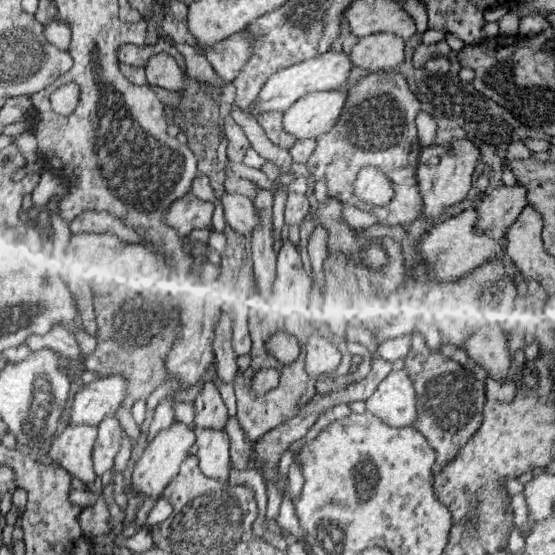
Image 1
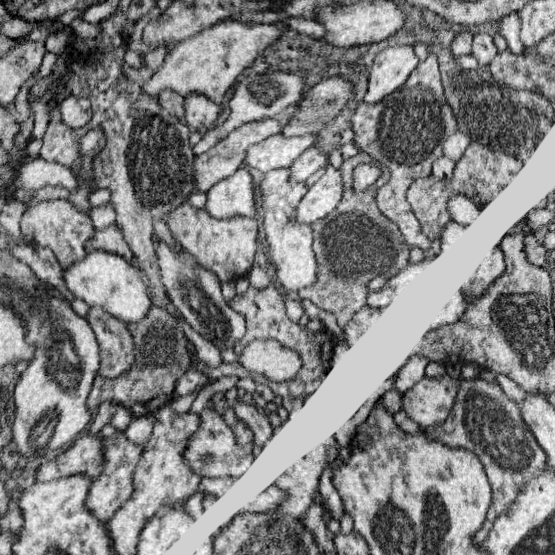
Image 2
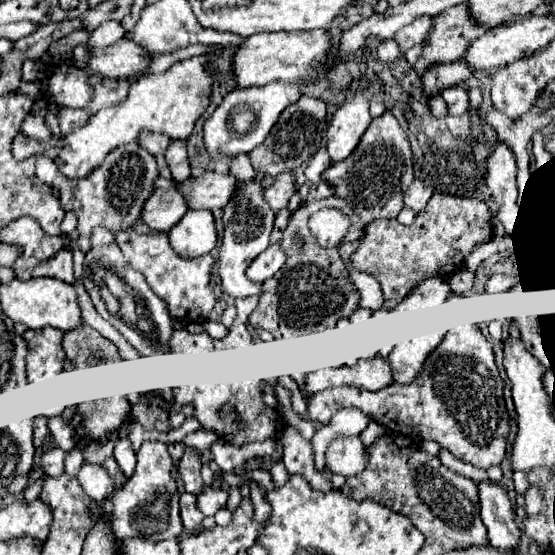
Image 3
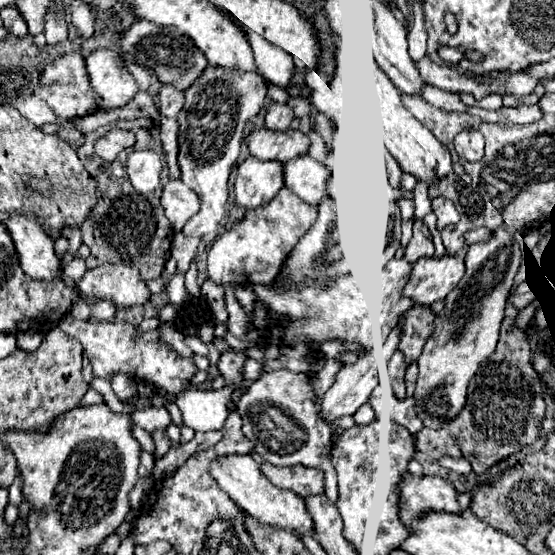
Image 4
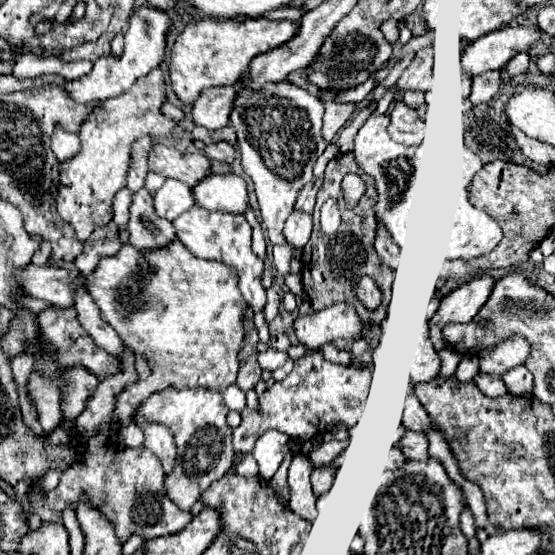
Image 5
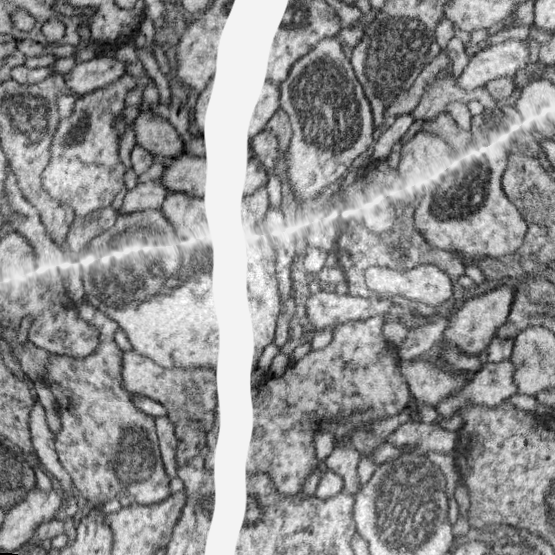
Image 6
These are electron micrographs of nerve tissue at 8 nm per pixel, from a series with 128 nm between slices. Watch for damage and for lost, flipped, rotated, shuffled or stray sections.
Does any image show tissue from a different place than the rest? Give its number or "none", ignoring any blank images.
none

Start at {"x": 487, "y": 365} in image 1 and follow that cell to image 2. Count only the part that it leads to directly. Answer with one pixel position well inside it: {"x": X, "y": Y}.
{"x": 550, "y": 430}

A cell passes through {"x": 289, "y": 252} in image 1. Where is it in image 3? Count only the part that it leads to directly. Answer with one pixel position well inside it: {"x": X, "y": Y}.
{"x": 248, "y": 223}

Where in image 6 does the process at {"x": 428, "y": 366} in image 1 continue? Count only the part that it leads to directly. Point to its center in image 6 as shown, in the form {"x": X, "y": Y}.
{"x": 524, "y": 471}

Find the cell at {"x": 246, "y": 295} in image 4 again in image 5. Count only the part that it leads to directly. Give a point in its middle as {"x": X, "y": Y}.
{"x": 249, "y": 372}

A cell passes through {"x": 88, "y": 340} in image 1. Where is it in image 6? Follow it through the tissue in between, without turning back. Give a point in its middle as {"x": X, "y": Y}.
{"x": 57, "y": 328}

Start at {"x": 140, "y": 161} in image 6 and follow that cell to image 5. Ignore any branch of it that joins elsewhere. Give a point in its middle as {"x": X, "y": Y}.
{"x": 149, "y": 233}

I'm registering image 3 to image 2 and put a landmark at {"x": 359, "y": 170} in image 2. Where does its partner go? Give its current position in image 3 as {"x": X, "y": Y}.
{"x": 319, "y": 224}

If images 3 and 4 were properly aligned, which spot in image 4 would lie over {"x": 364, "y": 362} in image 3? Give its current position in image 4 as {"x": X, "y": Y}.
{"x": 77, "y": 257}

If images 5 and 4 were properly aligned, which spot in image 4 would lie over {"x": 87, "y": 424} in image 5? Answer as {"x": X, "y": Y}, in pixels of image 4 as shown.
{"x": 403, "y": 410}

